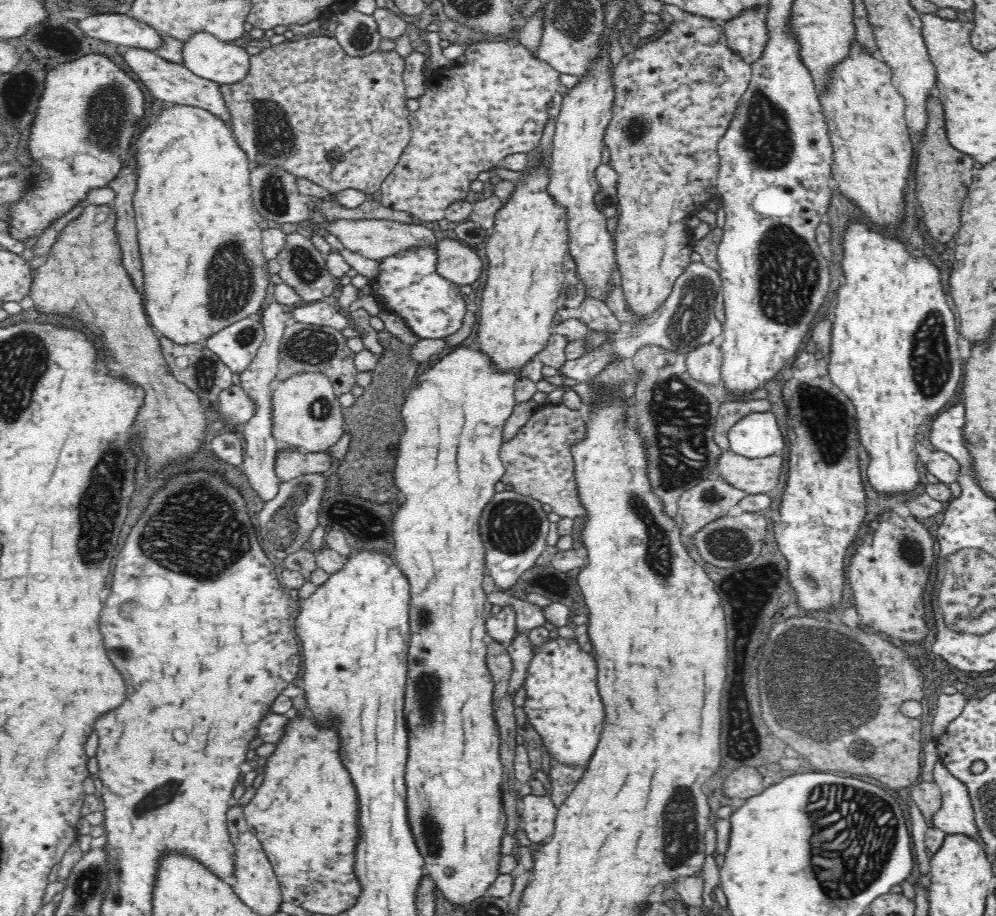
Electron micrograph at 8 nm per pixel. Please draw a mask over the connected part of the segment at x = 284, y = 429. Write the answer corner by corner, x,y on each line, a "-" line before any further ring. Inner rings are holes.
294,373
275,383
272,393
272,434
278,444
303,452
324,452
344,434
343,408
330,379
322,373

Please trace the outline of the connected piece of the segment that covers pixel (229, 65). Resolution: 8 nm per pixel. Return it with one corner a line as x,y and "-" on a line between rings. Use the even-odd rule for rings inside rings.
206,31
192,33
183,41
183,64
196,76
222,84
234,84
248,74
249,55
233,42
218,40

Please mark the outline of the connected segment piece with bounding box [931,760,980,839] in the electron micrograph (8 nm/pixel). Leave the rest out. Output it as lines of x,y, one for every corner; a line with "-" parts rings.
940,760
935,763
933,777
941,790
941,806
931,818
933,826
946,834
964,834
980,839
968,787

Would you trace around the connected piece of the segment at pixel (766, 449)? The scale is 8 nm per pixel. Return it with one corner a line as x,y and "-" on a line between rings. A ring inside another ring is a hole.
770,410
743,416
728,429
727,437
730,451
750,459
780,454
784,448
784,438

